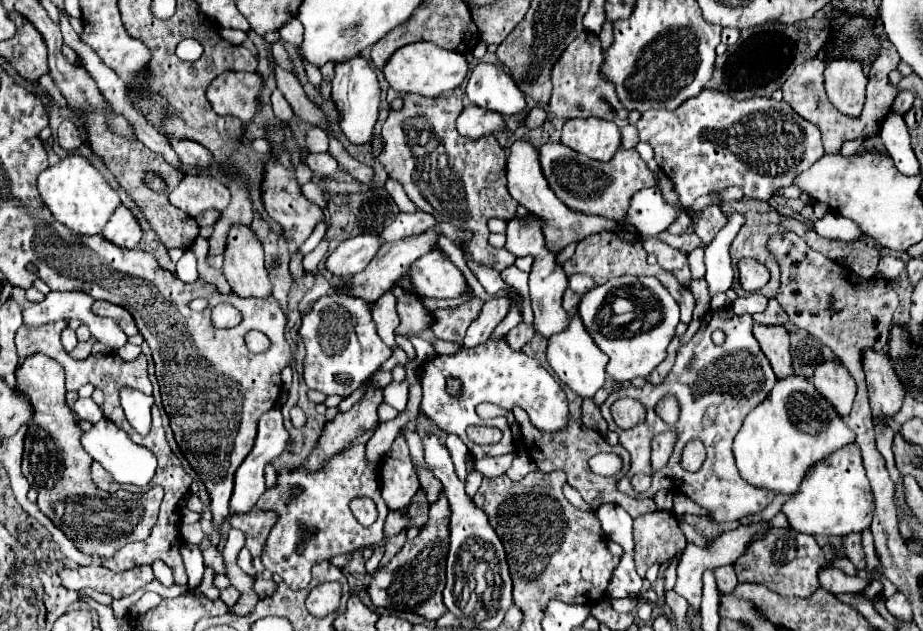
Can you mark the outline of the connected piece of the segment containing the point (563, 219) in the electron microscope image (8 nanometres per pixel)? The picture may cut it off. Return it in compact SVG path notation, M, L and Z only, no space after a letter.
M515 140L509 148L509 156L507 156L507 182L509 182L509 194L523 206L527 208L531 214L537 214L539 218L545 218L545 240L549 240L549 248L555 252L561 252L569 242L573 240L583 240L589 234L595 232L613 232L615 236L619 236L621 240L627 242L639 242L639 234L631 228L631 224L615 224L613 220L605 218L605 216L585 216L585 214L577 214L573 210L569 210L549 188L541 166L539 166L539 158L537 158L537 150L533 144L529 144L527 140Z

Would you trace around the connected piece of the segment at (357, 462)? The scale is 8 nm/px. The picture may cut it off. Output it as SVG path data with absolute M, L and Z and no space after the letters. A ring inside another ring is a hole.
M353 444L319 472L307 472L301 468L281 470L277 486L259 498L257 508L279 514L279 520L267 536L261 562L269 572L279 574L293 590L309 584L313 564L329 560L335 554L355 552L381 543L383 524L388 514L388 507L381 498L379 464L365 458L365 444ZM355 496L369 496L376 504L378 517L369 528L361 526L349 510L349 502Z

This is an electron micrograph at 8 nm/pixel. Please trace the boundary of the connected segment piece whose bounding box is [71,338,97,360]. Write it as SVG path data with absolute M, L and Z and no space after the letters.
M89 338L87 342L79 342L77 346L75 346L75 350L71 352L71 356L73 358L77 358L77 360L85 360L89 354L91 354L91 350L93 350L93 346L95 346L95 338Z

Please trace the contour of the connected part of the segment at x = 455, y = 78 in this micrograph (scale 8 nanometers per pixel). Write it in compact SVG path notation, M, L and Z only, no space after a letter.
M417 42L411 46L403 46L389 58L389 62L383 68L383 74L389 82L389 86L395 92L415 92L421 96L441 96L447 92L453 92L467 76L467 60L465 56L457 52L449 52L445 48L439 48L431 42Z

